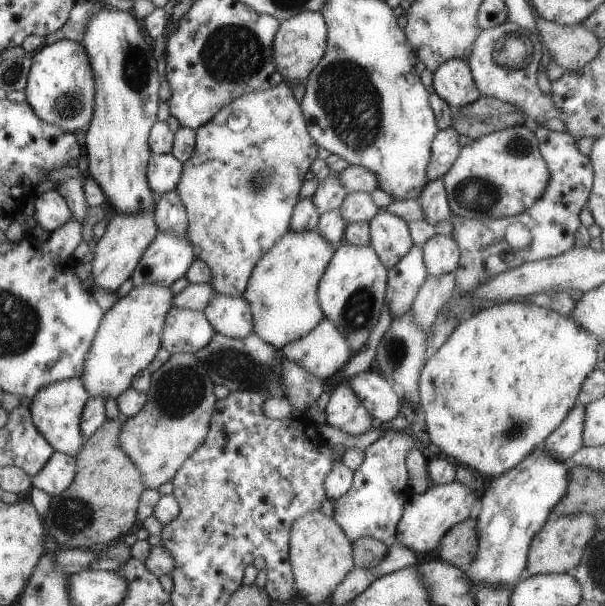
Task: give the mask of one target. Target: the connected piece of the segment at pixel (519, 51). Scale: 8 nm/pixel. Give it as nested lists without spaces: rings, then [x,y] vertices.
[[[509,21],[481,30],[473,43],[471,57],[467,60],[475,87],[481,96],[499,99],[513,105],[517,111],[531,119],[550,119],[559,115],[559,109],[543,94],[537,84],[537,70],[542,55],[542,42],[531,31]]]

